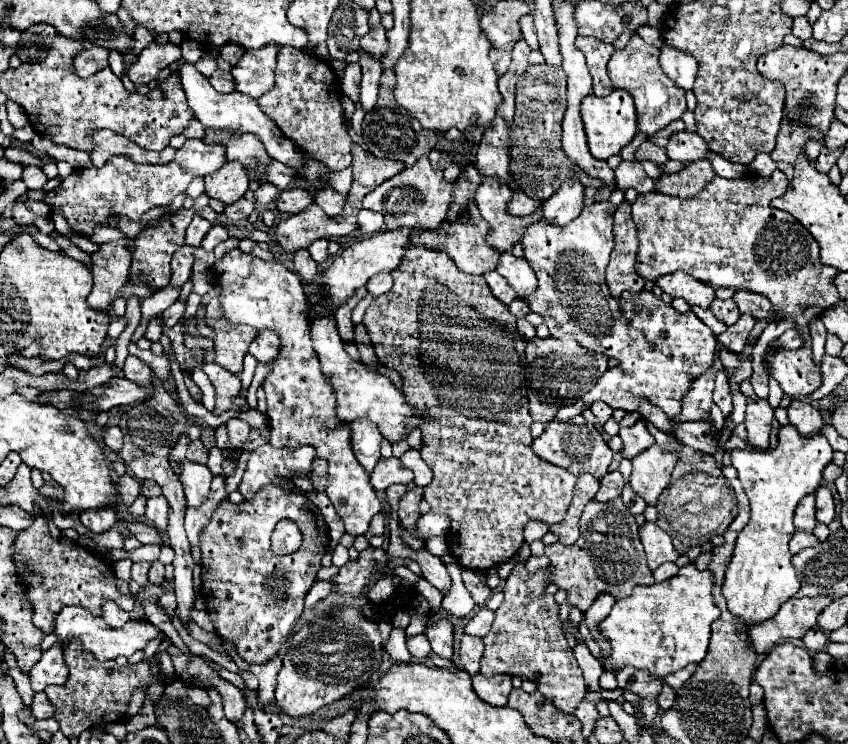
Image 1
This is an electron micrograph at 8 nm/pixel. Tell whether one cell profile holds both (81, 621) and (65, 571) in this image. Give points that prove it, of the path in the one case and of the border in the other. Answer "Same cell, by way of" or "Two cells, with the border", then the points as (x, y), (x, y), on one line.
Two cells, with the border (52, 633), (54, 628), (55, 616), (65, 606), (78, 606), (81, 608), (86, 608), (86, 611), (91, 612), (93, 616), (102, 616)

